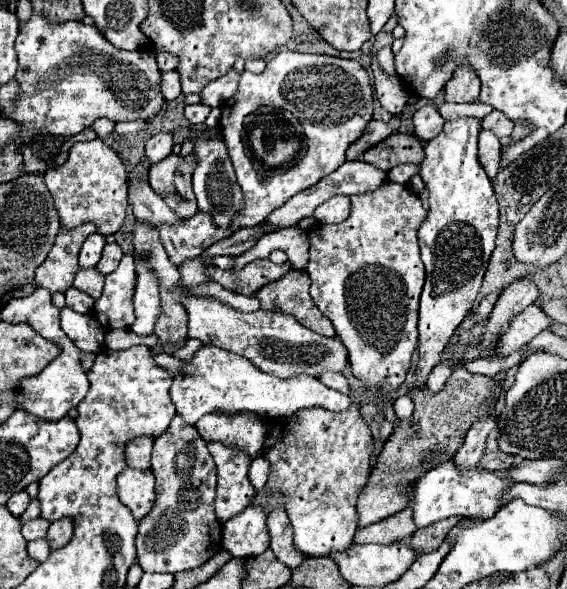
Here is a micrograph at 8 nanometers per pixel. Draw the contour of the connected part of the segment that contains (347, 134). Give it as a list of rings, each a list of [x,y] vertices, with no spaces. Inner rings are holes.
[[[288,50],[288,52],[278,52],[268,62],[262,74],[244,72],[240,76],[240,86],[236,94],[222,106],[222,118],[218,124],[224,136],[230,160],[234,164],[238,184],[244,192],[244,206],[242,210],[238,210],[236,220],[232,220],[230,226],[234,230],[246,228],[246,226],[258,226],[268,218],[272,210],[288,202],[294,194],[314,186],[318,180],[322,180],[338,166],[342,166],[346,162],[344,158],[346,148],[364,134],[366,124],[372,120],[372,114],[371,80],[366,70],[354,60]],[[260,106],[292,112],[300,122],[308,144],[304,160],[296,162],[290,170],[282,174],[274,174],[266,178],[256,174],[242,146],[244,118],[254,110],[258,110]]]

